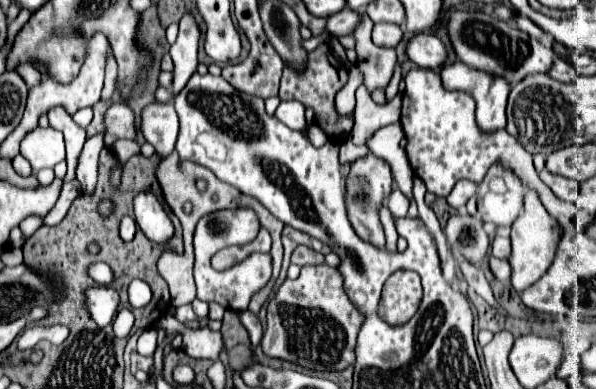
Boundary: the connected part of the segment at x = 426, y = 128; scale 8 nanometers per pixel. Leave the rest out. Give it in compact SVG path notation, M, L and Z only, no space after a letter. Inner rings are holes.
M416 68L410 70L404 78L406 90L402 98L402 128L406 134L406 154L412 164L412 170L418 178L424 180L428 192L436 196L448 196L454 188L454 184L462 178L480 182L484 180L488 168L502 160L502 164L518 170L522 180L526 180L528 188L534 188L538 194L542 194L542 204L546 204L546 210L560 220L560 224L568 224L576 216L576 208L552 194L552 190L538 178L538 172L534 170L532 156L514 140L506 130L494 130L484 132L478 128L474 118L474 98L462 90L446 90L440 74L434 70Z

